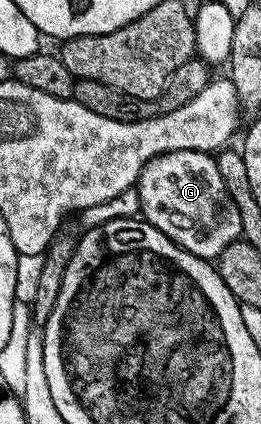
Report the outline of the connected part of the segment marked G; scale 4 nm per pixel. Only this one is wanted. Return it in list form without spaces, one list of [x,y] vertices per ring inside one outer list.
[[[188,149],[156,156],[155,159],[149,160],[144,165],[135,191],[139,193],[144,220],[149,221],[157,230],[171,238],[181,249],[185,249],[196,257],[208,261],[214,260],[231,242],[242,236],[242,220],[239,216],[239,209],[235,206],[229,193],[225,191],[217,160],[210,153]]]

